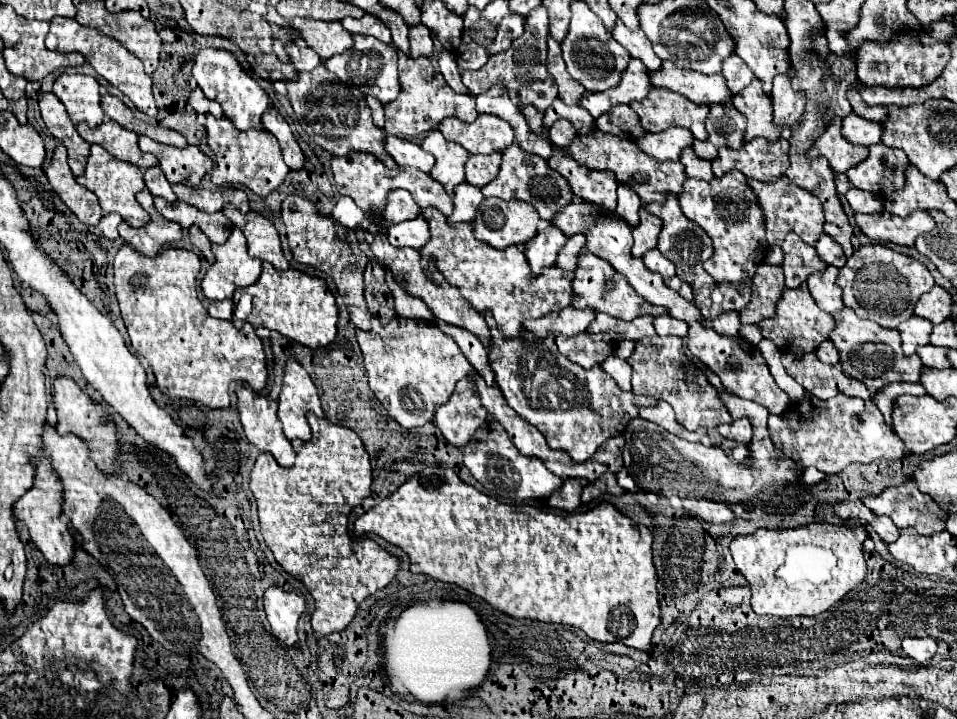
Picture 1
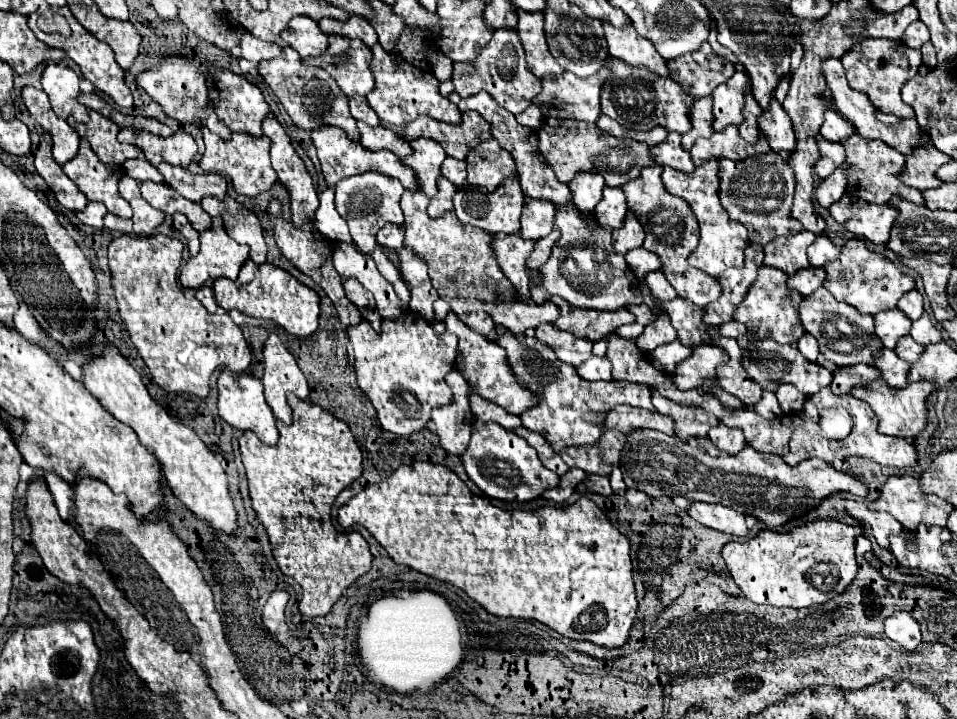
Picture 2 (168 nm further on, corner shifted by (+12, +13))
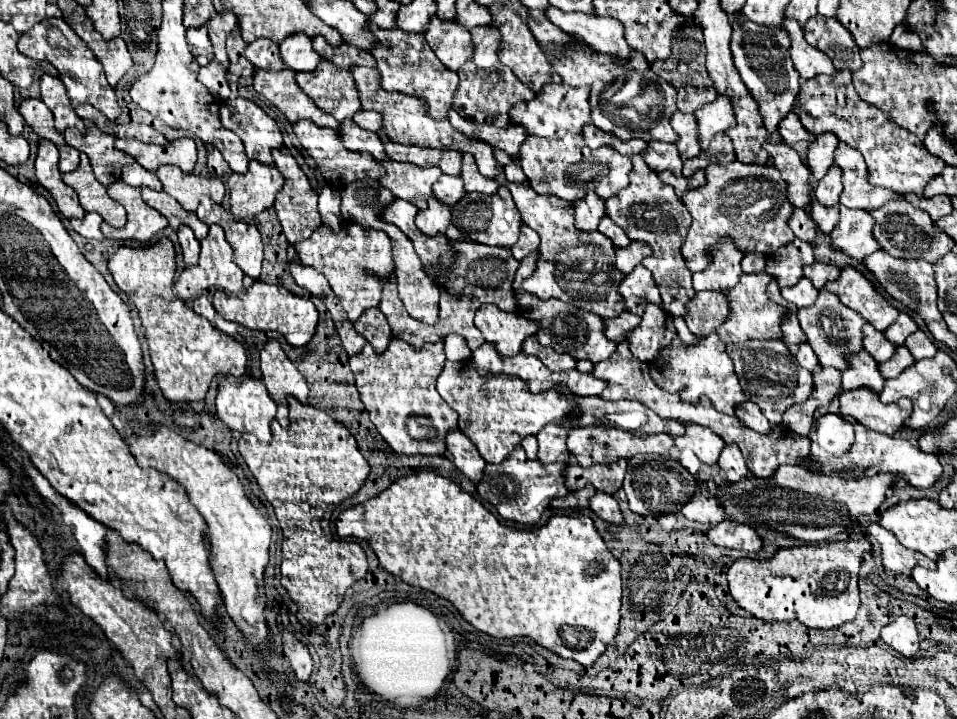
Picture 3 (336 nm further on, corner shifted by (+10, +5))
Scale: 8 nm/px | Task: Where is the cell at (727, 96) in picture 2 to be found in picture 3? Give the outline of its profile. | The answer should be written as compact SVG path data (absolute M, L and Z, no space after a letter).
M719 96L715 102L705 104L701 110L695 112L697 118L697 138L701 142L701 148L707 150L709 142L717 132L725 132L731 126L735 126L733 118L733 106L729 104L729 98Z

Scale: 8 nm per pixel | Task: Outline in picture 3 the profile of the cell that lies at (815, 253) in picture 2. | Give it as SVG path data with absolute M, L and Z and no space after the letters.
M815 262L811 266L805 266L805 270L803 270L803 276L809 278L813 282L813 286L819 290L825 286L825 282L837 280L839 274L841 274L841 270L837 266L823 264L823 262Z

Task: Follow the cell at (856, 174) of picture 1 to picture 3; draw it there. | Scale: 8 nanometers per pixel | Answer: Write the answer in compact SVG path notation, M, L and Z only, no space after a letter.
M813 200L811 204L811 218L813 222L817 224L817 228L823 232L823 234L831 234L833 226L837 224L837 218L839 218L839 208L825 208L821 206L819 202Z

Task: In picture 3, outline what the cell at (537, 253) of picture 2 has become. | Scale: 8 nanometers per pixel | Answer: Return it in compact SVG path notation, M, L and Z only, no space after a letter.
M529 254L525 256L521 262L519 262L519 270L515 274L515 280L513 280L513 290L517 292L521 288L521 282L525 278L529 278L529 274L533 274L533 270L537 268L537 254Z

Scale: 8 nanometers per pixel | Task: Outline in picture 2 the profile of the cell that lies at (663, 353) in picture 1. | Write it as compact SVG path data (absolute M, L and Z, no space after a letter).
M651 390L651 396L655 410L675 420L675 432L681 440L689 436L707 436L709 428L719 422L713 414L707 414L705 410L695 410L695 406L679 406L669 398L663 398L657 390Z

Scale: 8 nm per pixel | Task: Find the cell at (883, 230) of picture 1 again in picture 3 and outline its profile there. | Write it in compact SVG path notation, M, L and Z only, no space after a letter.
M839 206L841 218L831 232L831 246L851 256L853 260L863 260L865 256L877 252L881 246L873 238L873 218L865 210L851 210Z

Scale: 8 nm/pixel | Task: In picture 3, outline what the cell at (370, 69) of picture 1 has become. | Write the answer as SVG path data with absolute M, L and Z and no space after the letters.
M321 60L313 72L297 74L297 86L313 98L319 110L325 110L325 114L331 114L337 122L353 118L353 114L361 110L351 72L337 70L329 60Z

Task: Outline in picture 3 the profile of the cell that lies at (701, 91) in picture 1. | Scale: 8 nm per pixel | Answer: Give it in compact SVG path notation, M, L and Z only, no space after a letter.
M549 6L549 10L545 10L545 16L557 28L573 34L573 38L581 38L595 52L605 52L621 58L627 58L633 52L625 42L623 24L615 18L599 18L595 14L583 12L563 12L555 6Z

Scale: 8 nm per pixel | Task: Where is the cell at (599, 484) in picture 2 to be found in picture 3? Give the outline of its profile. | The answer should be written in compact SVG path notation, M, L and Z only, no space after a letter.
M597 492L593 498L591 498L591 510L605 522L609 524L615 524L615 526L621 526L623 524L623 514L619 510L619 504L613 496L609 494L603 494L603 492Z

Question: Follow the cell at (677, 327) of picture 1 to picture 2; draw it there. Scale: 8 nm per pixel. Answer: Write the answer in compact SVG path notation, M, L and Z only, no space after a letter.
M639 304L639 306L627 306L627 310L631 310L631 314L635 314L635 320L643 326L651 324L653 320L657 320L657 314L647 306L647 304Z

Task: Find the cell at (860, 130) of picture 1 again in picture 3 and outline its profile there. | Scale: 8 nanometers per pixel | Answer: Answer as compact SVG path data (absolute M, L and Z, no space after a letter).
M821 134L811 142L805 164L815 180L821 180L827 174L827 168L833 164L833 152L837 144L839 140L833 134Z

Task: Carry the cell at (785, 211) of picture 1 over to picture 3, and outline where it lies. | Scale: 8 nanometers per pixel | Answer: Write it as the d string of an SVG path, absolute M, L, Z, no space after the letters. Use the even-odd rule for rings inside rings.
M731 162L727 166L709 164L705 168L705 178L705 186L689 190L681 198L693 218L693 224L681 246L681 254L691 272L703 272L709 266L709 250L725 236L729 236L743 254L771 254L773 250L793 242L795 236L787 224L793 208L785 196L785 182L781 180L777 168L773 168L771 164L755 166L741 162ZM757 198L765 200L757 204Z

